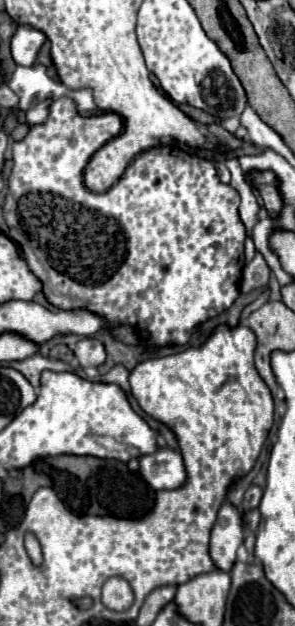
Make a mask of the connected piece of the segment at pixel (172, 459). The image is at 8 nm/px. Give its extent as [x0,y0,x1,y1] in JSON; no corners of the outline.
[141,449,187,491]

